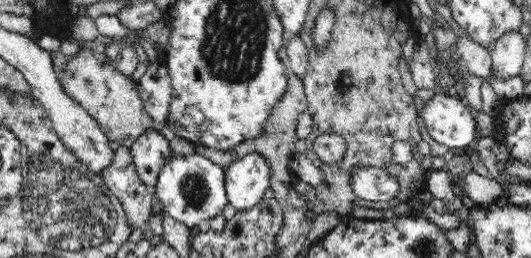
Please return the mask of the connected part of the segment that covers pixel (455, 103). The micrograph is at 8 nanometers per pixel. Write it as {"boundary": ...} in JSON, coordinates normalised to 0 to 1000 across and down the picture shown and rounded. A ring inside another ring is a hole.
{"boundary":[[[825,349],[819,372],[804,403],[798,403],[795,453],[802,473],[802,496],[806,496],[810,531],[825,558],[844,566],[846,578],[879,581],[889,574],[904,531],[896,457],[857,364]]]}

